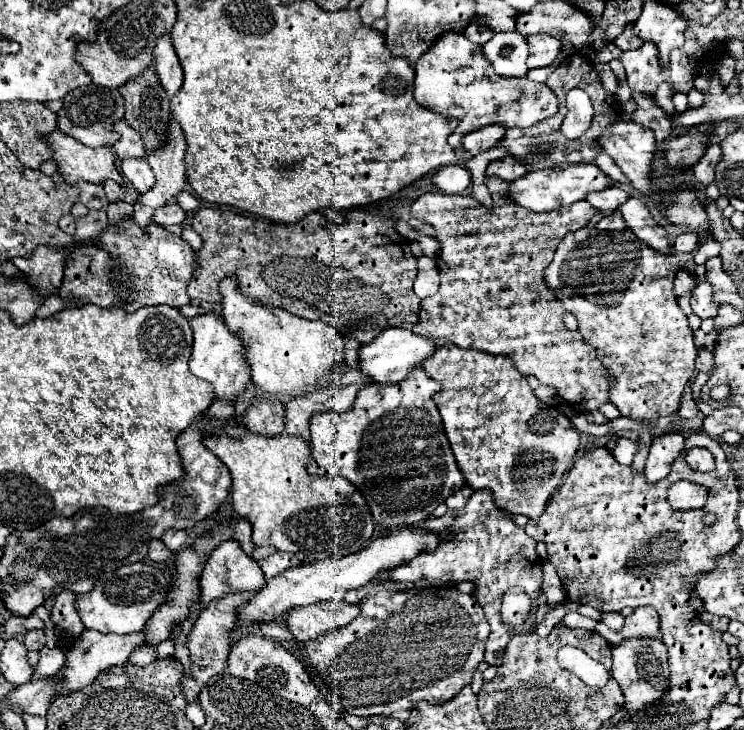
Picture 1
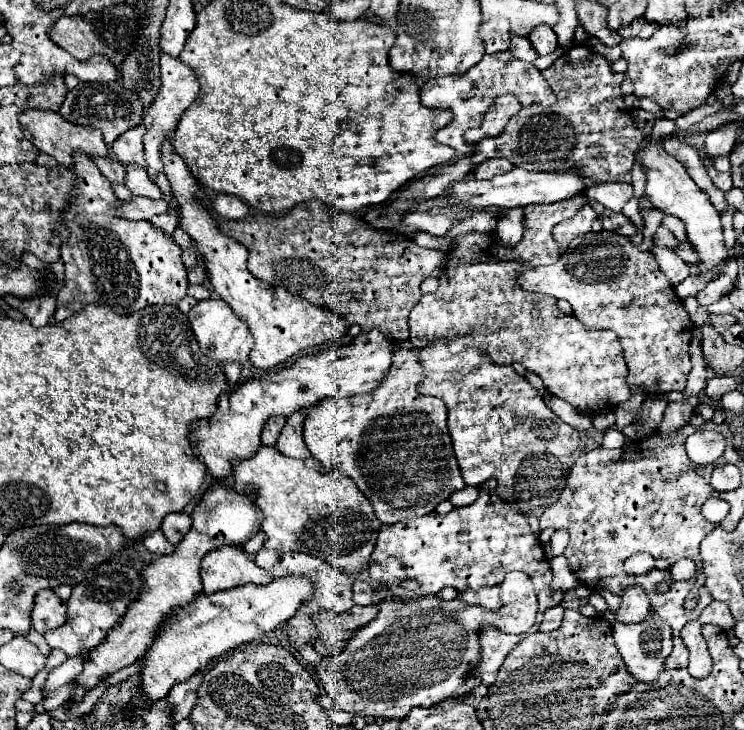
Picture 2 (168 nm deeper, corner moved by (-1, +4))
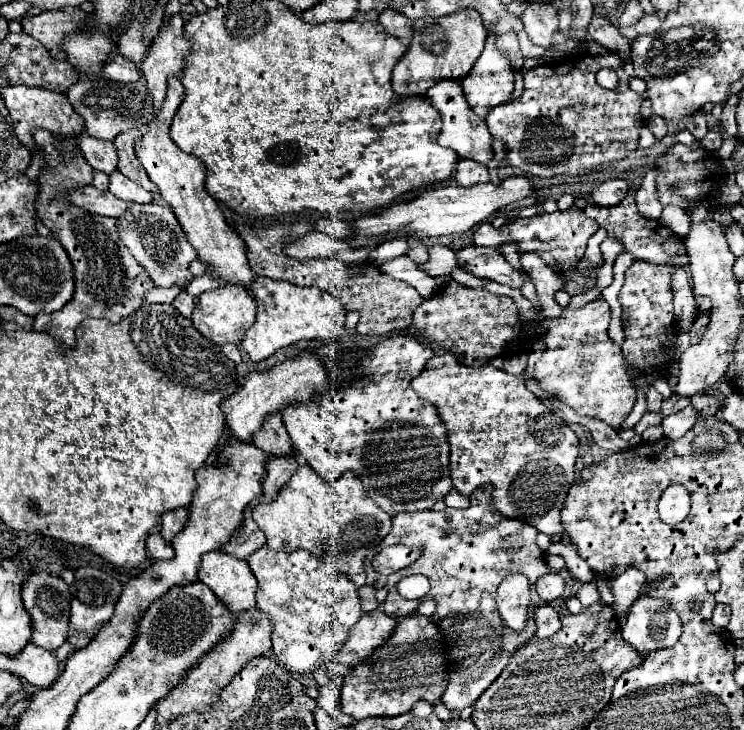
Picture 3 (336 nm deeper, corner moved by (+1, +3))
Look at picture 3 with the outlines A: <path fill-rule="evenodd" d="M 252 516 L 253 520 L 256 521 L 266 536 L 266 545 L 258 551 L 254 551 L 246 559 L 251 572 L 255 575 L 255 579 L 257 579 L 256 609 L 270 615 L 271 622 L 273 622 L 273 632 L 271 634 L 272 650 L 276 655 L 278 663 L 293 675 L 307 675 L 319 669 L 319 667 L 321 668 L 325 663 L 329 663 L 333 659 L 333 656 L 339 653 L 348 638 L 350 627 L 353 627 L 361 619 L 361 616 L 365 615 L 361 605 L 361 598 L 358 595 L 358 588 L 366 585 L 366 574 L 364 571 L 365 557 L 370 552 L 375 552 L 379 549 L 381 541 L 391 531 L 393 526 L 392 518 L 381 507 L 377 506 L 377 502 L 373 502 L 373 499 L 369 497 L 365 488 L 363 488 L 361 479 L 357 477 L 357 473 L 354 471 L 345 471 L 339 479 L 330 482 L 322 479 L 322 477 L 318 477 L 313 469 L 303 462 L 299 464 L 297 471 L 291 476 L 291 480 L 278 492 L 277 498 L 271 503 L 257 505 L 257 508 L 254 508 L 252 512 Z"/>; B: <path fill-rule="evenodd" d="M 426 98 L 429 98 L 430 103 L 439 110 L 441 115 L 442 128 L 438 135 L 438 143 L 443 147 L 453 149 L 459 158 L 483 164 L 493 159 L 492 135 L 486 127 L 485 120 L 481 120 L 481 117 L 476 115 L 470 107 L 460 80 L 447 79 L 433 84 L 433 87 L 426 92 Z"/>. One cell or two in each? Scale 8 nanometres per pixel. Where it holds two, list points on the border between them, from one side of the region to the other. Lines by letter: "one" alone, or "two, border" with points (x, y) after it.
A: two, border (266, 544), (275, 550), (285, 552), (306, 549), (320, 559), (333, 562), (357, 588)
B: one

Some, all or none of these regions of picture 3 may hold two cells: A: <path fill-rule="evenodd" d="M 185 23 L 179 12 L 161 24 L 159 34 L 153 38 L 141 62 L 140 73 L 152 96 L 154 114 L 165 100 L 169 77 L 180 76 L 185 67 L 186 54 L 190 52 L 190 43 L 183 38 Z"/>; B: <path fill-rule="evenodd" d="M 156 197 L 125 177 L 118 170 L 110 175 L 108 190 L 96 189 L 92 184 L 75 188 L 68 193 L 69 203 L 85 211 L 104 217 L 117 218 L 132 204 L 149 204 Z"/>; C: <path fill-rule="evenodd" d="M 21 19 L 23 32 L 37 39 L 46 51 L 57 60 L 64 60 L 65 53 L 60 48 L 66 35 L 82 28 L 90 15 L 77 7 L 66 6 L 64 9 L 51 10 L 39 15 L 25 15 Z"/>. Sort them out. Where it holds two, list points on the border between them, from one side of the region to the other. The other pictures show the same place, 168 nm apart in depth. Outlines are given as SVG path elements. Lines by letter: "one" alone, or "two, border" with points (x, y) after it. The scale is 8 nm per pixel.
A: one
B: two, border (108, 189), (118, 198), (132, 203)
C: one

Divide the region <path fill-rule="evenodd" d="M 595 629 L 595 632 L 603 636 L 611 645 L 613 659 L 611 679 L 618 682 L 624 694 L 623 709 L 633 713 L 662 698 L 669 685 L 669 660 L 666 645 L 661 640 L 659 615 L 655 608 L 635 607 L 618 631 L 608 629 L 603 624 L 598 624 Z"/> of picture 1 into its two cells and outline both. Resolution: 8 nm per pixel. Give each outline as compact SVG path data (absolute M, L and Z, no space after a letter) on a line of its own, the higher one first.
M653 606L635 607L632 614L625 618L622 628L618 631L608 629L606 625L598 624L595 628L611 647L622 643L625 638L658 638L661 639L659 630L659 615Z
M650 637L625 638L622 643L611 649L613 659L611 679L618 682L622 689L625 711L636 712L662 698L669 685L669 660L663 640Z

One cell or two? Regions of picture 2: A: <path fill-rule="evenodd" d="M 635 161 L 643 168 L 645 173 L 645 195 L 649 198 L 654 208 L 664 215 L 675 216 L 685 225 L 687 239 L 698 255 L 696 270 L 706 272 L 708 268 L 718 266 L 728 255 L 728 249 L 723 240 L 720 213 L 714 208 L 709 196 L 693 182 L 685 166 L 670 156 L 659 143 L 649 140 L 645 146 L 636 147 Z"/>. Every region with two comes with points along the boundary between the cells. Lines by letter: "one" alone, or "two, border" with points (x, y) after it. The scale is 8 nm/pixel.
A: one

